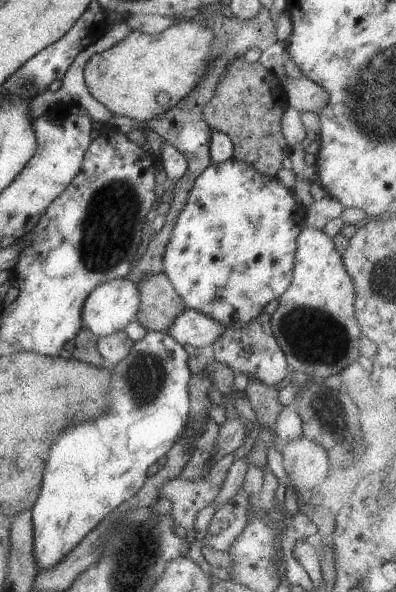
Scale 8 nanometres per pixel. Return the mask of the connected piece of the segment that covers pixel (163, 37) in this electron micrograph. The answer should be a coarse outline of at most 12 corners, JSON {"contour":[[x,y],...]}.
{"contour":[[200,21],[130,31],[84,69],[116,116],[148,124],[204,78]]}

